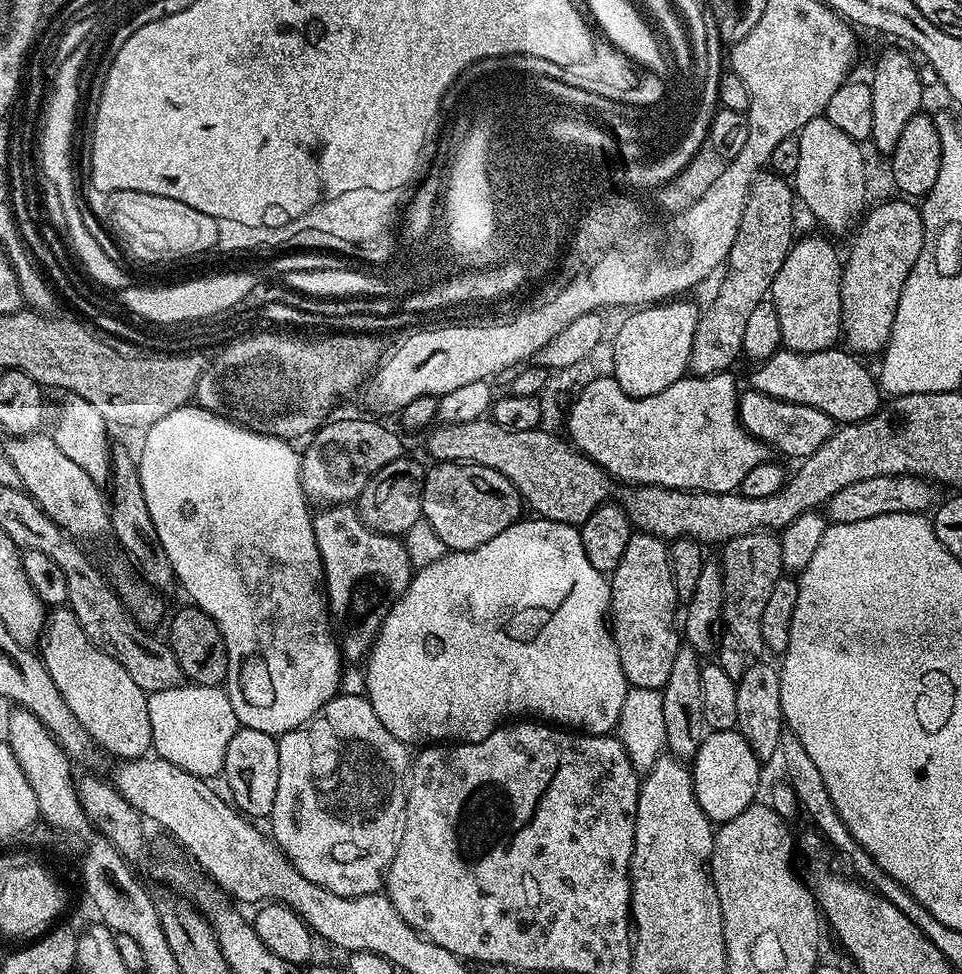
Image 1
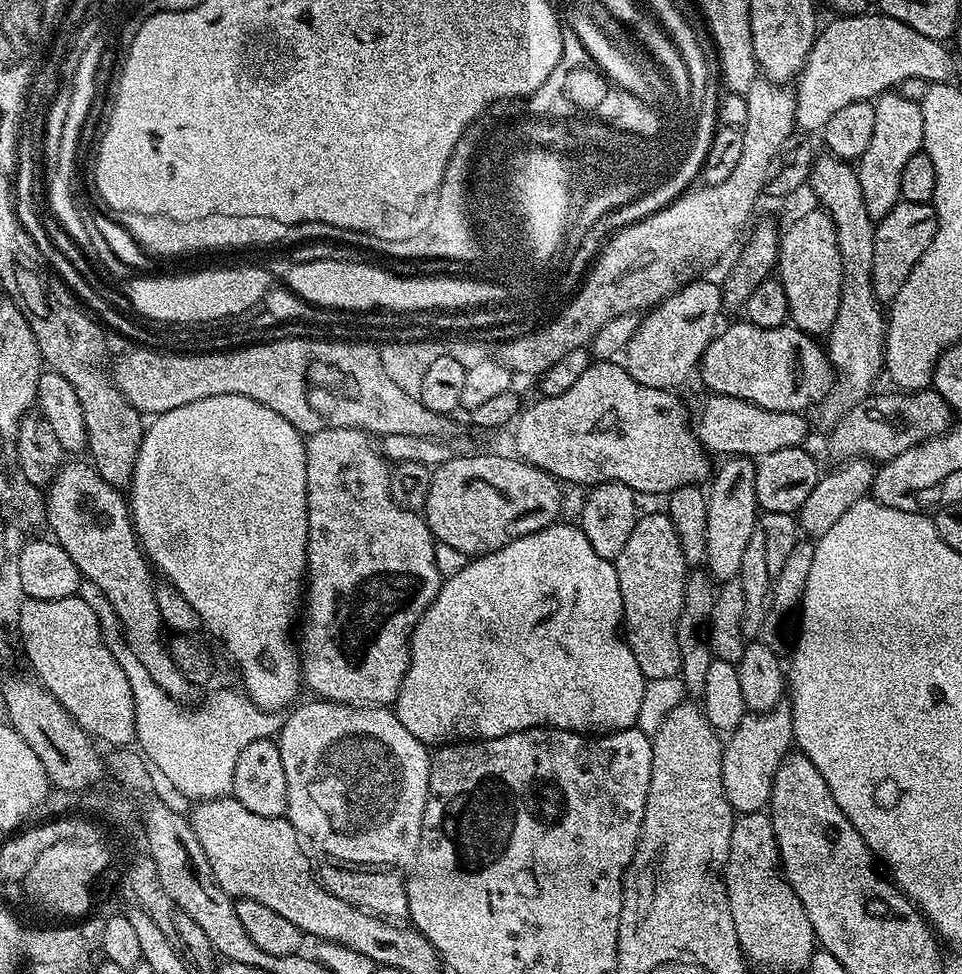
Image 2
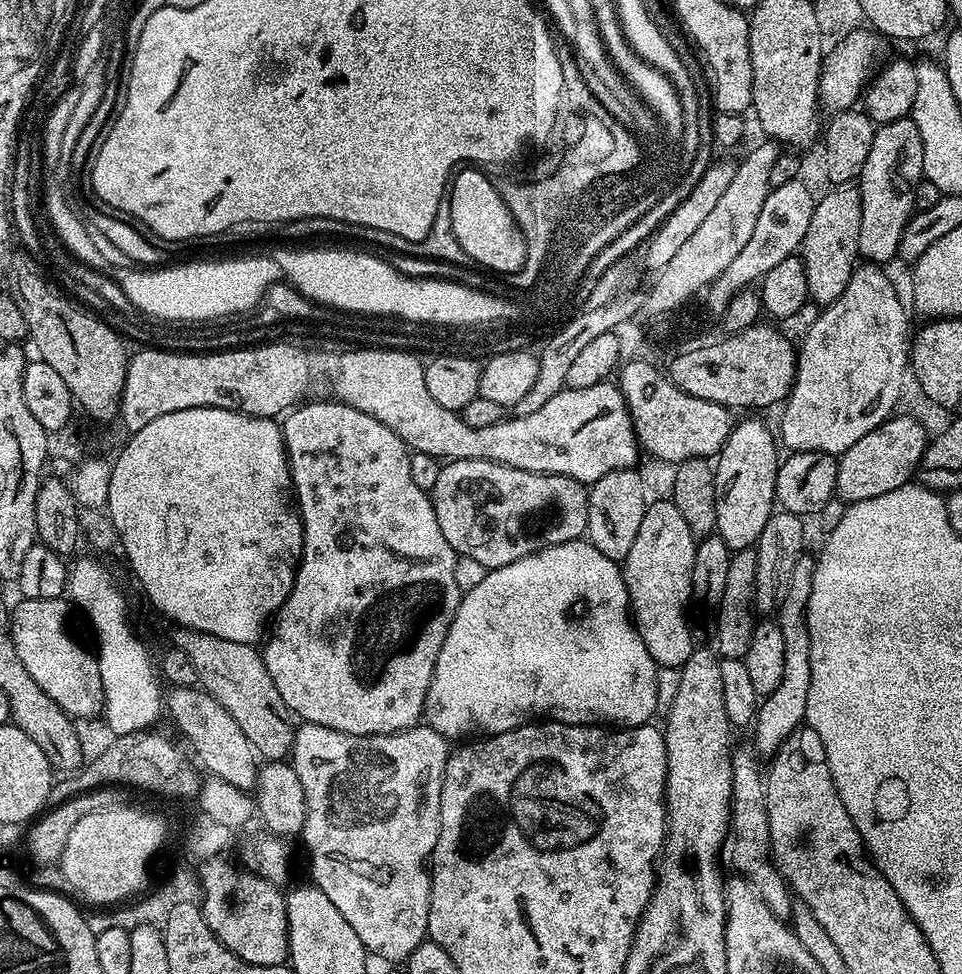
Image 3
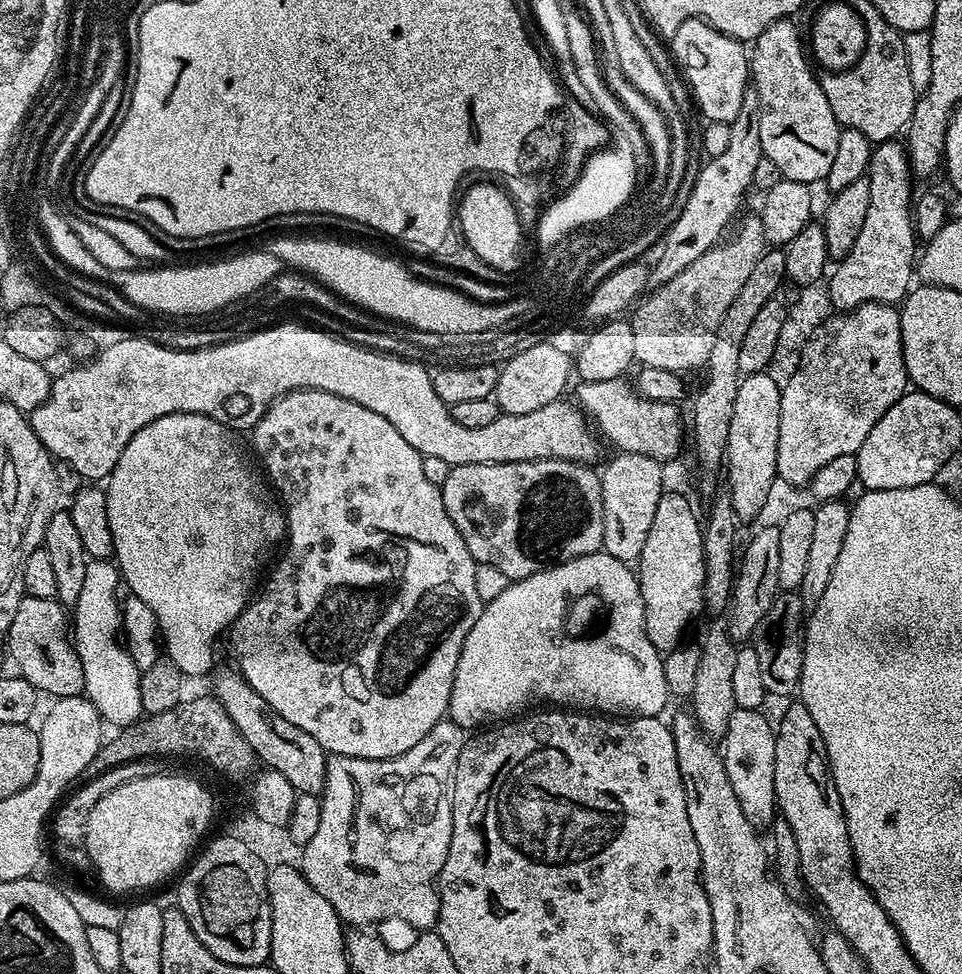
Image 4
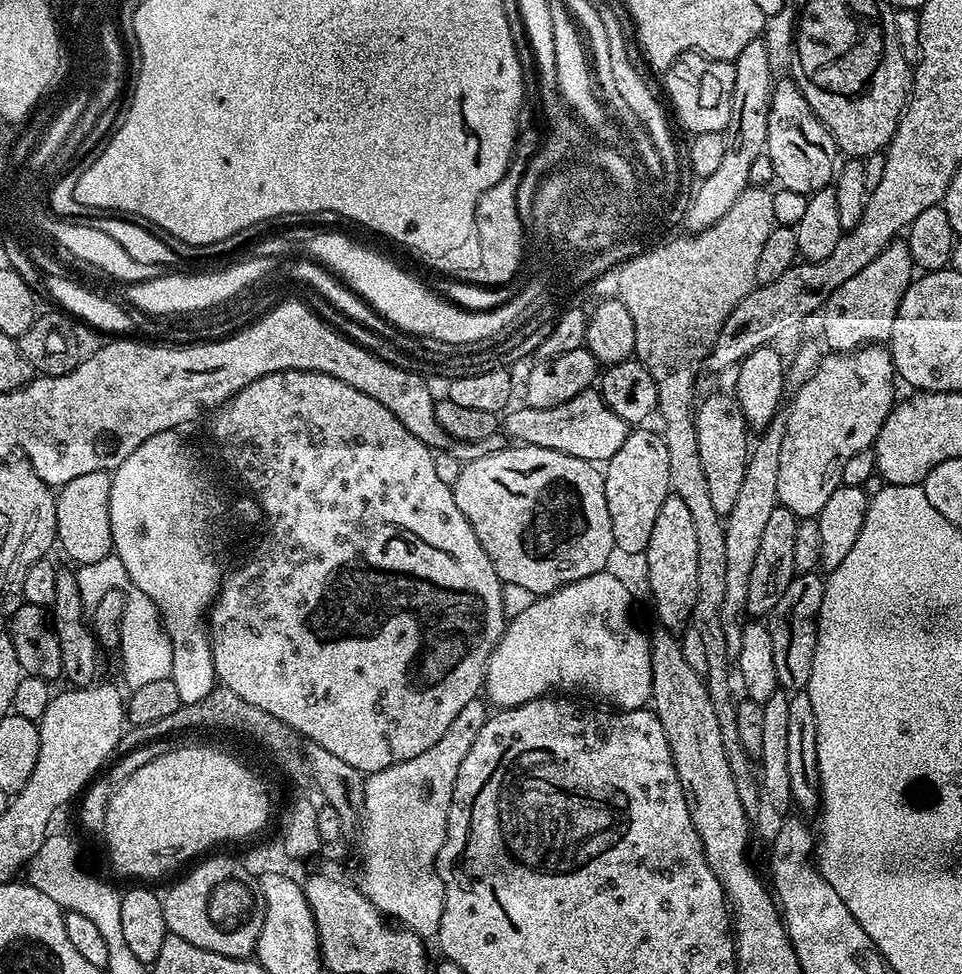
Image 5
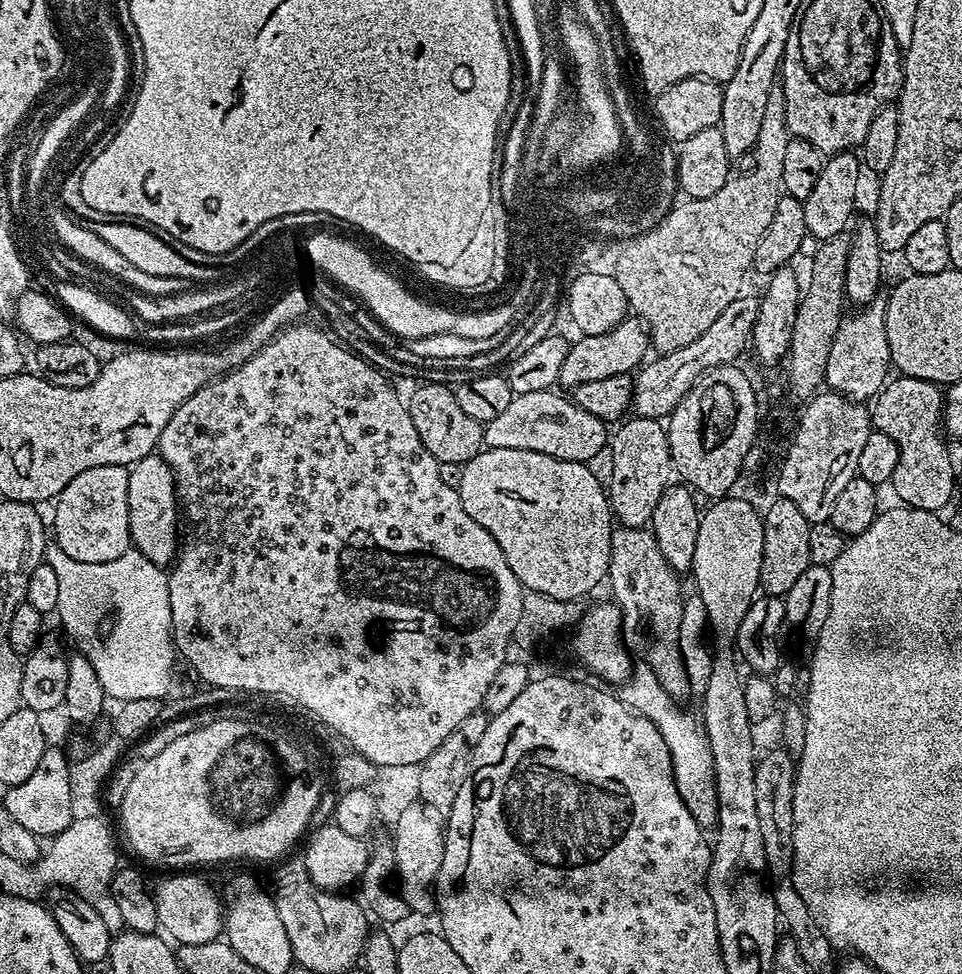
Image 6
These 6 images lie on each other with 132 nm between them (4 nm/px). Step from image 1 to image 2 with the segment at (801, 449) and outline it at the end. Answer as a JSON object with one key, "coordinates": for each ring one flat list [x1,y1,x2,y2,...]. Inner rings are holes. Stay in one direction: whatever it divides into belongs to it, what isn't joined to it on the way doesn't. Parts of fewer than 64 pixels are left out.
{"coordinates":[[705,395,700,417,695,417,694,431,701,446,709,453,721,452,721,457,746,456,759,458,774,454,774,450,799,448,808,436,808,416,799,412,779,412,754,406,742,398]]}

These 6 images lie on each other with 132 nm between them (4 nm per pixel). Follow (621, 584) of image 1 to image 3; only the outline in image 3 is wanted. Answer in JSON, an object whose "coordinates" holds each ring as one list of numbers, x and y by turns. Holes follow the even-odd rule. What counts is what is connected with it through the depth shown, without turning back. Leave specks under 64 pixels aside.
{"coordinates":[[670,498,656,500,644,509,642,526,638,526,638,534,634,537,634,546,630,546,630,554,622,561,622,571,630,615,636,625,642,642,646,642,646,650,650,650,650,658,661,668,678,668,687,662,694,647,692,632,688,629,688,620,684,615,688,612,688,600,693,599,692,575,694,574,694,554,698,538,686,526,678,506]]}

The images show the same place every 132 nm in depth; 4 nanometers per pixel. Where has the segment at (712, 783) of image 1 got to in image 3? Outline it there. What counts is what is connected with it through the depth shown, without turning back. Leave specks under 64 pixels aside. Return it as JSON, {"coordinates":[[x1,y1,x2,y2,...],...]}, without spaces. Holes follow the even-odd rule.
{"coordinates":[[805,554,798,558,798,566,794,566,794,574,790,578,790,586,786,589,786,599,783,600,779,612,774,619,782,630,782,643,786,650,786,662,782,669,782,682,774,694,763,697,756,709,755,751,761,757,775,756,783,742,793,731,805,723,806,697,810,695,810,630,808,629,808,603,810,590,814,587,814,572,817,557]]}

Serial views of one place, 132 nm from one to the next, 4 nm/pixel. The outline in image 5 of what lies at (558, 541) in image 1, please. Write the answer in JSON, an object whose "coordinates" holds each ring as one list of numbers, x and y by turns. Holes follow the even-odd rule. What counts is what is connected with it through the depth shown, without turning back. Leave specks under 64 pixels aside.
{"coordinates":[[605,570,533,599,522,614,505,623,504,632,488,659,482,692,487,703,497,704,495,707,500,710,549,694,576,694,572,692,605,700,608,703,605,705,616,710,632,712,645,707,652,698,652,645,632,621,632,596,627,586,612,570]]}

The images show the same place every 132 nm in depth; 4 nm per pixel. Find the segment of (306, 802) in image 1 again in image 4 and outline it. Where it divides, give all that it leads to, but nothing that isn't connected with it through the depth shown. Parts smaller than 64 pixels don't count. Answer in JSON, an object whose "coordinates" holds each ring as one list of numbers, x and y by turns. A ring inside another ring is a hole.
{"coordinates":[[445,718,418,742,418,746,413,746,411,750,406,750,406,754,398,754,398,758,386,758,385,760,371,760,370,758,352,758,350,756,328,756,326,766,326,782,324,790,319,797,321,821,318,822,318,831,314,838,310,838,308,844,303,845,304,857,298,860,298,867,303,872,304,877,334,906,334,910,340,915,341,921,348,926,376,926,379,920,401,920,404,924,409,924,415,930,432,930,436,927,436,919,440,913,440,893,438,891,438,877,442,866,446,862,446,854,450,850,450,838,454,830,454,818,452,817,452,783,456,777,456,763,462,754,466,743,465,729,459,728,451,718]]}

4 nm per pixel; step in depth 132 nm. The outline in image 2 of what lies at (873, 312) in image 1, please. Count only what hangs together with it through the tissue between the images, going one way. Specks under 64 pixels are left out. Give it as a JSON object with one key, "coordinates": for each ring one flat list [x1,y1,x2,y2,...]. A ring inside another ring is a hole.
{"coordinates":[[901,200,886,214,886,218,876,224,874,238,874,270,872,285,881,302,891,302,902,290,902,286,910,277,910,270,918,264,918,258,926,254,930,242,934,242,936,233,936,210,931,204,922,202,906,202]]}

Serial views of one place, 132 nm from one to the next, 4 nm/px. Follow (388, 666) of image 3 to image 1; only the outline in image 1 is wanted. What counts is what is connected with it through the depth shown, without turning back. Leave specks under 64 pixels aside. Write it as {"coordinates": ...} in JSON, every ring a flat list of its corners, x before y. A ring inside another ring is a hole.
{"coordinates":[[333,504,319,509,312,517,314,542,318,542,318,554,324,571,324,586,331,623,338,633,338,643,345,661,363,661,372,650,372,644,380,632,382,622,393,599,401,596,412,581,414,569,404,549,403,539,378,533,364,524,355,507]]}

